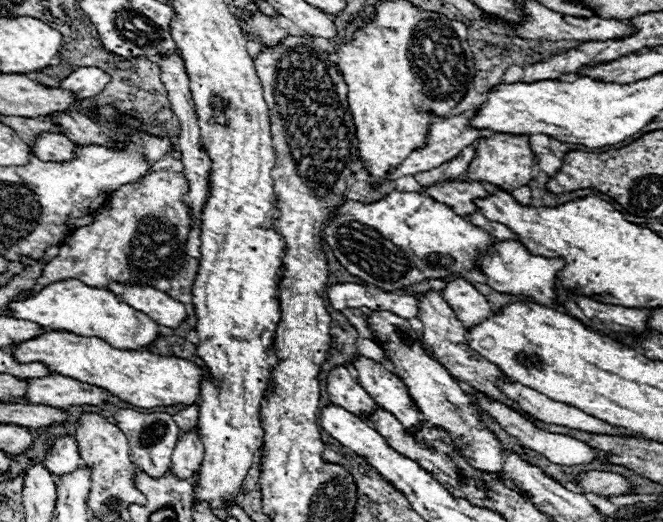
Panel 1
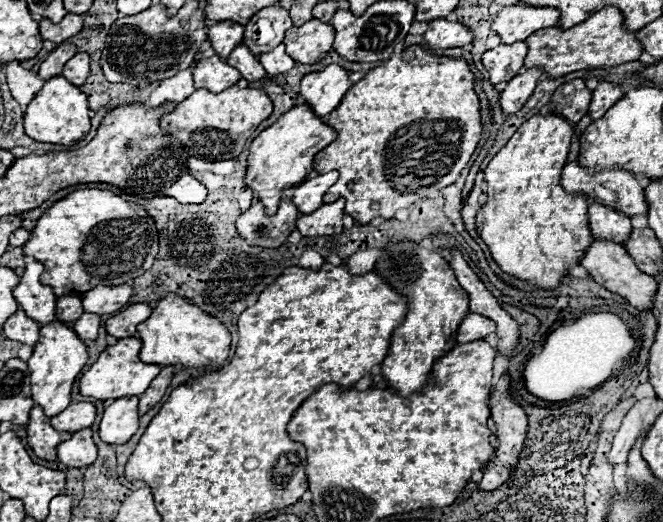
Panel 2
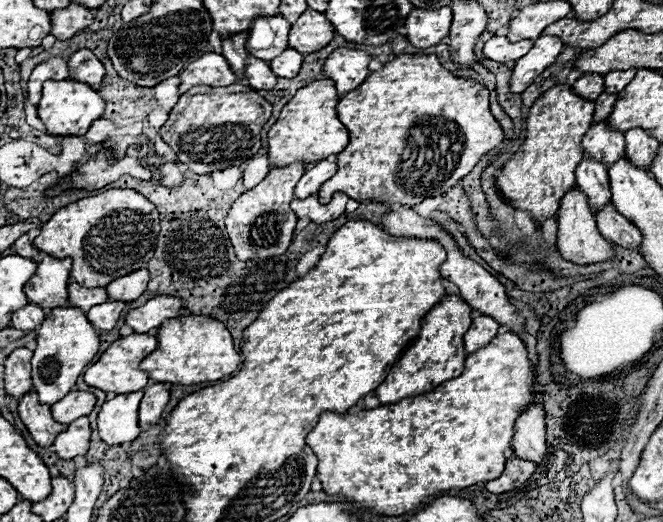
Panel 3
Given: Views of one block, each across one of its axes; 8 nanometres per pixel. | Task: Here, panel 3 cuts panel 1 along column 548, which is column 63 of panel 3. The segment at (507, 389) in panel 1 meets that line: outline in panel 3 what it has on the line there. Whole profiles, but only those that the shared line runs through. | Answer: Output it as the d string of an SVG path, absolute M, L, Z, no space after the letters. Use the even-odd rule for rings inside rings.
M72 390L58 404L52 404L52 416L60 424L70 424L82 416L88 416L96 406L96 396L82 390Z

